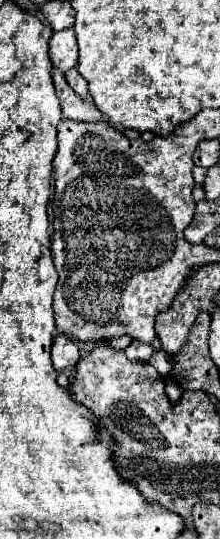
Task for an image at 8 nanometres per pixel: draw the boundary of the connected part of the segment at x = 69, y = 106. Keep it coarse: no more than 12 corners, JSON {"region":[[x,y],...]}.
{"region":[[52,72],[64,118],[102,120],[92,100],[68,88],[62,72]]}

